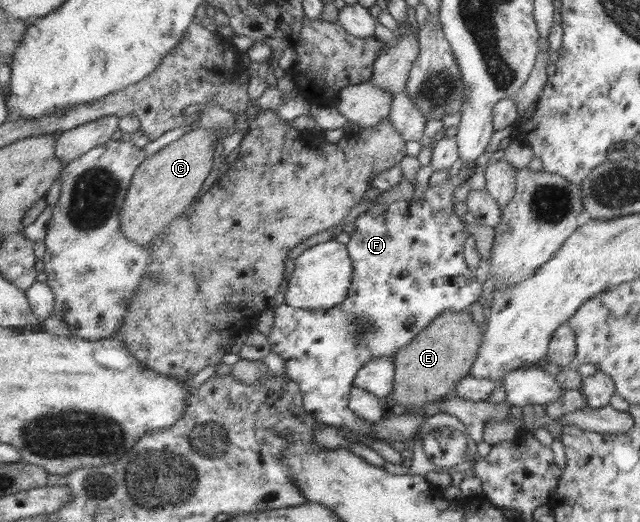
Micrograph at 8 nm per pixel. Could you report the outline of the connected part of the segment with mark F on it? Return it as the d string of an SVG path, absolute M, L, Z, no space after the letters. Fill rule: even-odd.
M463 162L455 177L449 177L435 186L428 185L418 198L380 202L362 211L354 222L356 229L347 243L354 262L354 283L344 303L322 311L305 311L285 303L271 314L271 326L266 336L271 352L284 360L286 375L299 383L304 407L311 417L326 426L362 434L366 445L392 464L402 465L404 458L388 441L378 441L373 437L374 425L352 411L349 401L353 383L365 365L376 359L395 357L440 315L448 311L464 312L470 309L472 303L481 302L482 283L476 281L465 257L465 244L472 233L452 206L456 187L460 187L474 173L474 168L474 163Z

